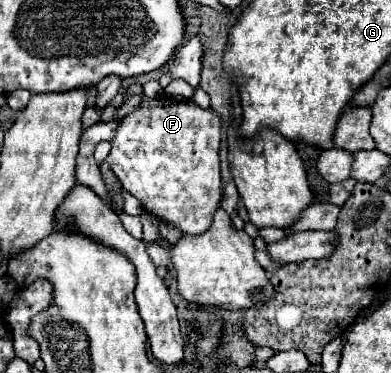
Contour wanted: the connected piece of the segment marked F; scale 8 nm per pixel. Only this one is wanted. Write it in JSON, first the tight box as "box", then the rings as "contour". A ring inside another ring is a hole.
{"box":[107,83,221,235],"contour":[[[139,83],[131,85],[123,93],[123,101],[129,97],[141,97],[141,105],[125,115],[117,127],[117,135],[111,141],[113,149],[107,155],[111,171],[117,175],[121,185],[141,201],[143,209],[157,219],[171,223],[181,229],[183,235],[205,233],[211,227],[213,215],[221,203],[221,163],[219,163],[219,141],[221,141],[221,119],[213,109],[203,109],[193,101],[175,101],[167,95],[147,97]]]}

